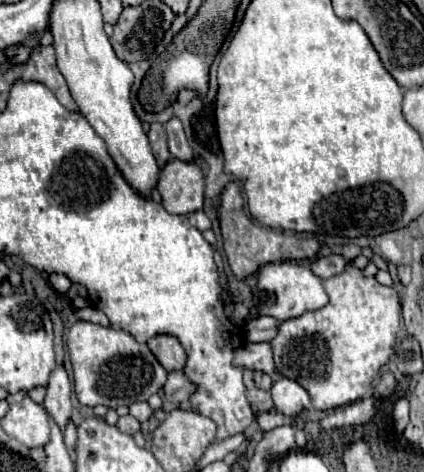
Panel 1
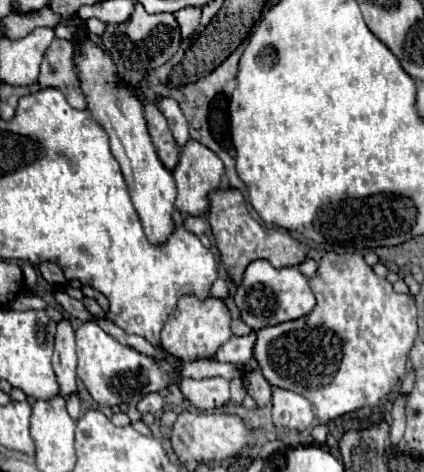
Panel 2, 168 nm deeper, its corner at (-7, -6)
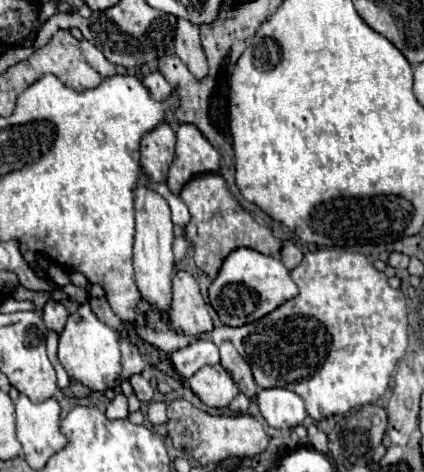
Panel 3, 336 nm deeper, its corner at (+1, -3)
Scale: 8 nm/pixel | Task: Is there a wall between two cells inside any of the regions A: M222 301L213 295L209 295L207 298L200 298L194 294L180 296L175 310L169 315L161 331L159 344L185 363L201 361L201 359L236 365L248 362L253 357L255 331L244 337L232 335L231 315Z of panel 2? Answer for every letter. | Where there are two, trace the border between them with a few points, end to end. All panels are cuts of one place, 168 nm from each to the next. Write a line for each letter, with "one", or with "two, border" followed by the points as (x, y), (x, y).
A: two, border (233, 335), (220, 347), (209, 359)

